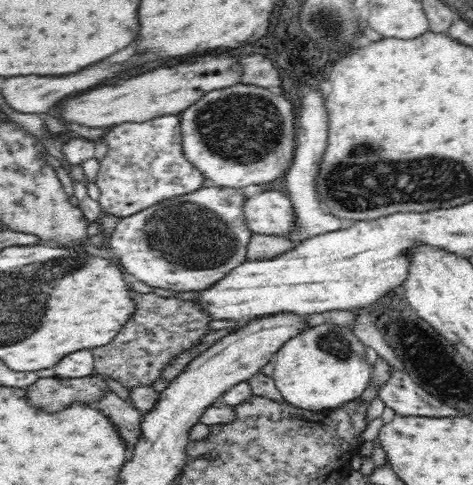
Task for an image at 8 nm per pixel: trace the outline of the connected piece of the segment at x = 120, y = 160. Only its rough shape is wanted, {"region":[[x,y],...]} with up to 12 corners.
{"region":[[179,115],[114,125],[95,180],[126,218],[208,186]]}

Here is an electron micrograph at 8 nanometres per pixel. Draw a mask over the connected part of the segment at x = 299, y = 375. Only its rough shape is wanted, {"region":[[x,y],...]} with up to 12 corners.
{"region":[[311,326],[274,355],[282,398],[310,411],[361,396],[373,366],[346,327]]}

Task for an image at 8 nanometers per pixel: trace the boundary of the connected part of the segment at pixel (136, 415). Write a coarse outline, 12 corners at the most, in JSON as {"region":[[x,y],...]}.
{"region":[[108,393],[96,408],[126,444],[126,460],[142,442],[142,412]]}

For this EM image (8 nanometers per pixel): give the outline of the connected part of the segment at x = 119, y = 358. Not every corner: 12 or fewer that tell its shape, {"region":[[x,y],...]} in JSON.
{"region":[[135,293],[95,372],[152,387],[216,318],[195,301]]}

